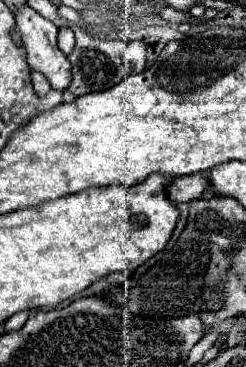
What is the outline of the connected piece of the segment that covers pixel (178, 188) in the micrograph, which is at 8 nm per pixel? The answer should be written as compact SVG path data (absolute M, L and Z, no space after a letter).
M194 173L194 175L186 175L186 177L178 177L168 185L168 195L174 203L180 201L192 201L192 199L200 199L210 187L208 175L206 173Z

